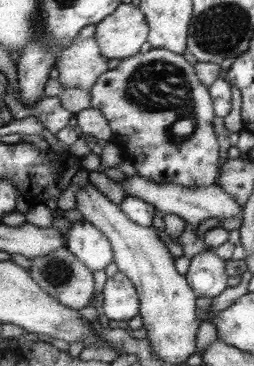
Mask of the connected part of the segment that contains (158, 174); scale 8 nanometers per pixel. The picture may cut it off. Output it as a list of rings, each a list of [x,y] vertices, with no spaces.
[[[152,48],[146,53],[140,52],[140,54],[133,55],[131,58],[123,59],[116,68],[102,72],[100,78],[96,80],[96,84],[89,89],[89,95],[91,96],[91,107],[94,110],[101,112],[101,115],[108,121],[113,140],[119,143],[125,150],[125,158],[132,162],[132,165],[136,168],[138,176],[152,180],[156,183],[174,183],[186,187],[204,187],[214,184],[216,177],[218,177],[218,167],[220,167],[220,155],[218,155],[218,149],[220,149],[220,146],[213,127],[213,100],[212,97],[208,95],[208,91],[208,85],[204,84],[199,79],[198,73],[194,73],[192,65],[190,65],[182,55],[162,48]]]

